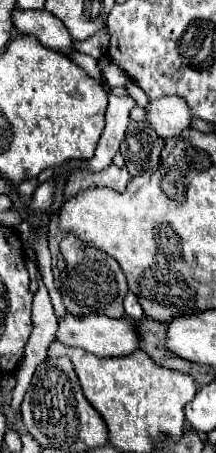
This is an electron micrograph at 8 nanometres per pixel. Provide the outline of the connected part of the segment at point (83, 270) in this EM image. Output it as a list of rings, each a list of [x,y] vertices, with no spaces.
[[[69,233],[61,241],[61,253],[67,261],[65,273],[59,279],[59,291],[63,295],[63,303],[75,317],[89,313],[103,313],[107,317],[123,317],[123,297],[127,293],[127,281],[119,267],[119,263],[101,253],[101,249],[93,245],[85,245],[75,233]]]

